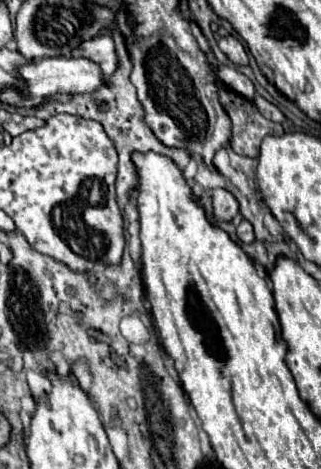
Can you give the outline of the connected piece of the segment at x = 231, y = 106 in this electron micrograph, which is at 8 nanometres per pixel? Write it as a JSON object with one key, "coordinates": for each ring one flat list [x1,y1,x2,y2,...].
{"coordinates":[[220,81,218,89,220,89,220,103,232,121,230,147,234,149,234,153,244,157,256,157,260,151,260,143,266,135,284,133,282,125,262,117,262,113,250,99,226,89]]}

